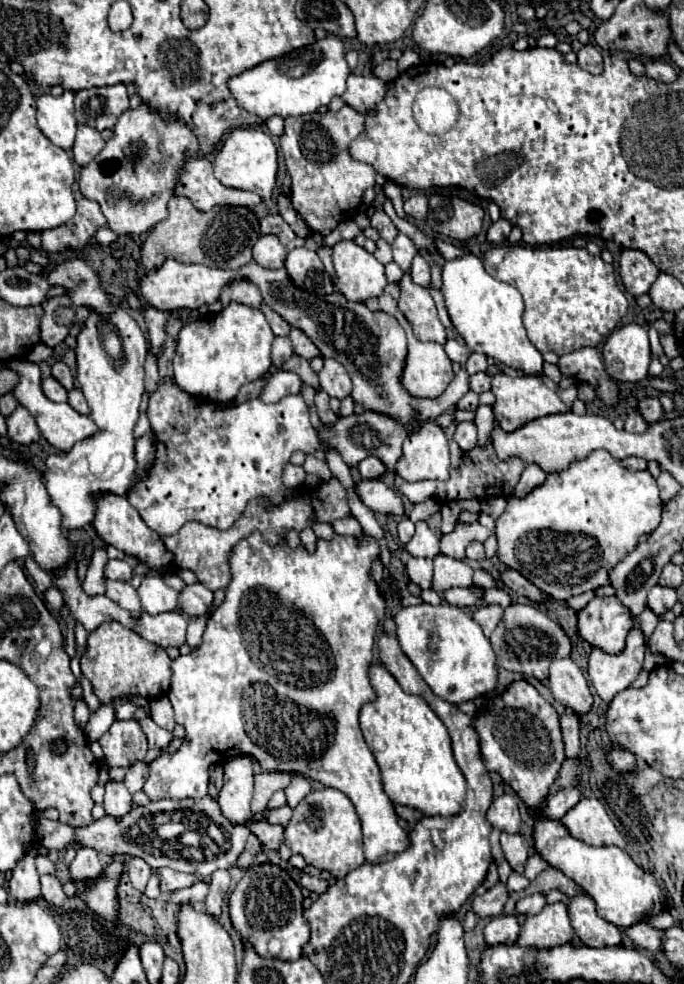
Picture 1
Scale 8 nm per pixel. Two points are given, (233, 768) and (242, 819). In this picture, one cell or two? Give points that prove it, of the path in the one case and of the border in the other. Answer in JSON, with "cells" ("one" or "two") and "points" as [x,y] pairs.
{"cells":"one","points":[[240,795]]}

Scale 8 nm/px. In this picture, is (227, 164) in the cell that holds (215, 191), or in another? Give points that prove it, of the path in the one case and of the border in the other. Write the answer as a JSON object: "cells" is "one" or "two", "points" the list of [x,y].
{"cells":"two","points":[[212,159],[214,175],[222,185],[251,191],[259,195],[264,201]]}

